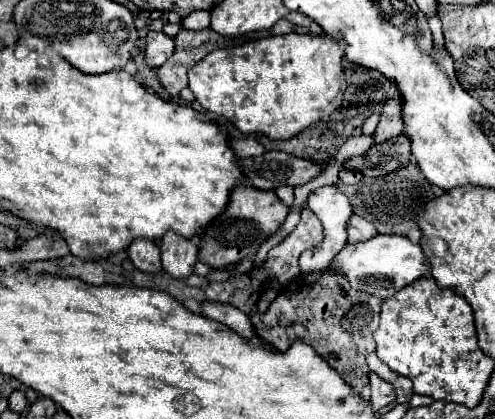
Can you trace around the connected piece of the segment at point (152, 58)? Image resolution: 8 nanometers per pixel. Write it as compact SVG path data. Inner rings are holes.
M150 31L146 35L146 47L144 47L144 63L148 67L160 67L168 61L168 57L172 57L174 53L174 39L164 35L164 33L156 33Z

